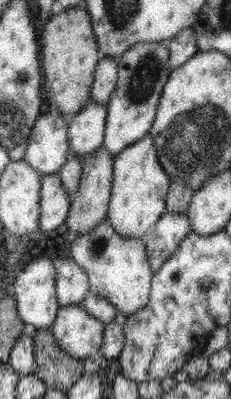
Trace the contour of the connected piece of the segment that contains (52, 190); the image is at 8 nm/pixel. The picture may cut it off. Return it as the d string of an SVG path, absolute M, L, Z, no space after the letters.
M57 174L44 176L40 191L40 230L54 231L66 223L70 207L72 207L71 199L64 190L60 176Z

